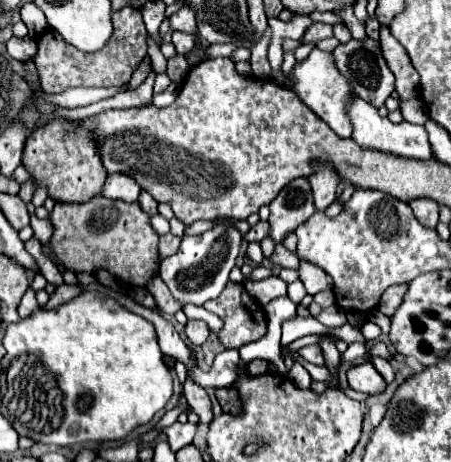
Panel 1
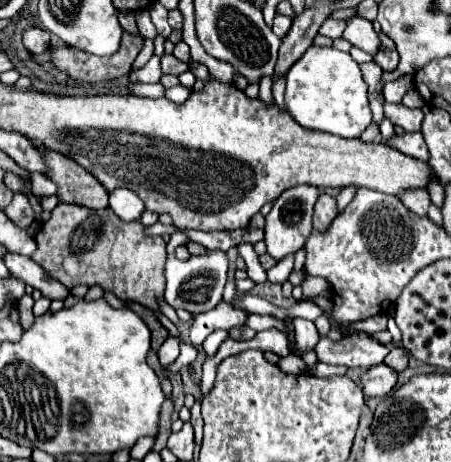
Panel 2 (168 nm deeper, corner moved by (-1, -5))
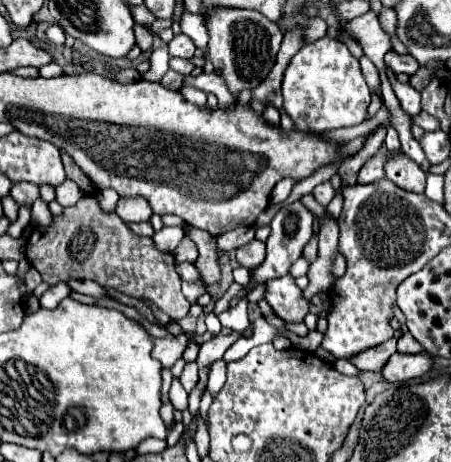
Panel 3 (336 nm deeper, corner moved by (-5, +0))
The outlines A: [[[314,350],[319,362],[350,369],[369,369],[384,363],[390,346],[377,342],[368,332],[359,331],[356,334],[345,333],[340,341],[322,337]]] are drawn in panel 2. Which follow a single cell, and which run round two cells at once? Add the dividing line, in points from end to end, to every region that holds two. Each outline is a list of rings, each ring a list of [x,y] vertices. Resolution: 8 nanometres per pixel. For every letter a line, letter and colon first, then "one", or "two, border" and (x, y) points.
A: one

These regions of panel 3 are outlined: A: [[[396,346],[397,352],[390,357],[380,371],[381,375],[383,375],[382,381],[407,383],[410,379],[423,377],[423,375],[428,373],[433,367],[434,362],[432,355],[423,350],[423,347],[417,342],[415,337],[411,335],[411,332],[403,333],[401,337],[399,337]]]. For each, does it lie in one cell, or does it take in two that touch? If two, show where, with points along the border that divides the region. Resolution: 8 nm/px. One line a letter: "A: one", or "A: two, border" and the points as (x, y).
A: two, border (424, 350), (414, 353), (397, 352)

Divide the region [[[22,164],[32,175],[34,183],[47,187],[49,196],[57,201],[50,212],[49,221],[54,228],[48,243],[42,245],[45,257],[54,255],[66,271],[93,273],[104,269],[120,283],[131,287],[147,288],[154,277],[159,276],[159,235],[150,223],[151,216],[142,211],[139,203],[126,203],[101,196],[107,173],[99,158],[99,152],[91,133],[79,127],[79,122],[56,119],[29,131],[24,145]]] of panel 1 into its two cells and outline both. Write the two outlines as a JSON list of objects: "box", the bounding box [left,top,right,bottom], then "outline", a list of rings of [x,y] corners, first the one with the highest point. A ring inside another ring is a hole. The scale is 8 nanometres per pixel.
[{"box":[22,119,107,203],"outline":[[[63,119],[29,131],[22,164],[32,175],[34,183],[45,185],[49,196],[57,202],[83,203],[101,196],[107,178],[91,133],[79,127],[79,122]]]},{"box":[42,196,159,288],"outline":[[[104,196],[83,203],[56,202],[50,212],[49,221],[54,228],[48,243],[42,245],[45,257],[54,255],[66,271],[72,273],[93,273],[104,269],[114,275],[120,283],[131,287],[147,288],[154,277],[159,276],[159,235],[150,223],[151,216],[142,211],[139,203],[126,203],[112,200]]]}]

